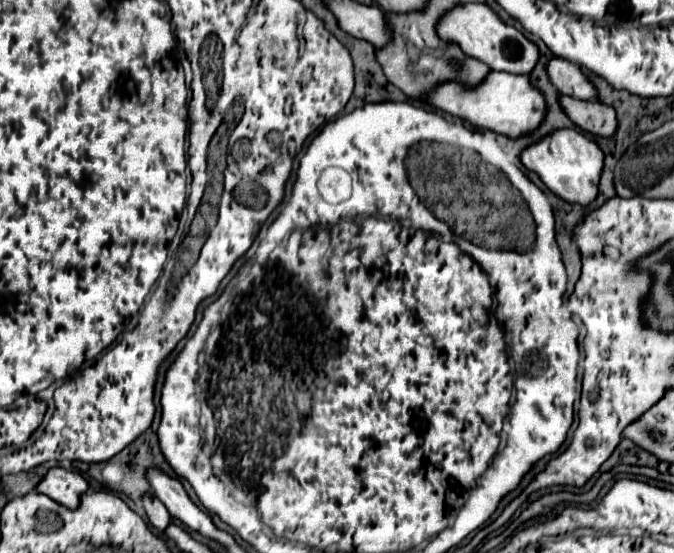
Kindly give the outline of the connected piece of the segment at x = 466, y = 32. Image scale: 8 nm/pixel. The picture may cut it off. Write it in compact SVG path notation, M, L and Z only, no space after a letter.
M462 3L462 5L454 5L452 9L448 9L436 21L436 35L446 43L458 45L464 55L486 63L492 71L530 73L538 61L536 45L530 43L518 29L506 25L484 3Z

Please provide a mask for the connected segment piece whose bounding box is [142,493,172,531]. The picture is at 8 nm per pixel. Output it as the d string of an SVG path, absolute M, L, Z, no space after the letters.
M144 493L142 495L142 505L144 505L144 511L150 519L150 523L158 529L158 531L164 531L164 525L168 525L168 521L172 521L168 509L164 509L164 505L160 503L160 499L156 499L154 495L150 493Z

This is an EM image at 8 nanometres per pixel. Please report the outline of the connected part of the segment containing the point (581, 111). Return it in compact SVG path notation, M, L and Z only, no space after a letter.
M560 95L560 107L574 125L588 133L610 137L616 131L616 113L608 105Z

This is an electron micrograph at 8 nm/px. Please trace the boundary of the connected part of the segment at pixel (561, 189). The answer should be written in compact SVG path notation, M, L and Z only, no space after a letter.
M556 129L550 135L542 137L538 143L532 143L530 147L526 147L520 155L520 161L528 171L536 173L552 193L556 193L564 201L588 205L592 199L596 199L604 153L582 131Z

